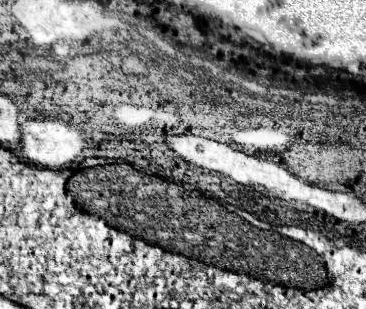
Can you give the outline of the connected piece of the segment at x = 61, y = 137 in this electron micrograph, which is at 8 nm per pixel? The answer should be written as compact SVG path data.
M25 120L19 124L19 132L21 132L19 150L17 150L19 158L39 168L49 168L49 170L69 168L79 162L81 152L87 148L81 130L57 120Z

